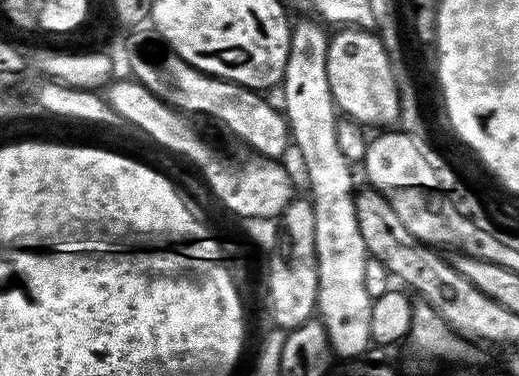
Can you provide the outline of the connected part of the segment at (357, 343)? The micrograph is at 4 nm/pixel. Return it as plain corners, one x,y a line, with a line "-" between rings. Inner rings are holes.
306,16
293,23
291,48
281,88
284,92
282,110
288,123
291,141
302,154
310,190
320,202
313,203
316,228
316,271
318,272
317,311
327,328
329,347
337,357
352,358
371,345
369,332
373,299
366,292
363,276
364,234
358,230
357,220
348,216
340,202
341,197
353,193
351,165
338,148
336,123
338,116
329,80
326,76
325,56
328,51
327,33
319,23

